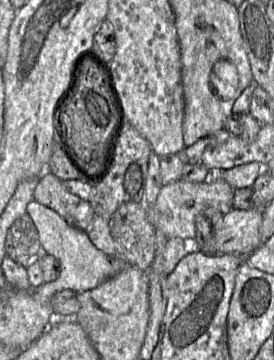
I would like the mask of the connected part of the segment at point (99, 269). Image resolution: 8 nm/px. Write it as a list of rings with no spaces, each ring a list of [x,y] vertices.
[[[32,200],[27,206],[27,214],[31,217],[37,230],[41,249],[59,261],[58,277],[39,288],[32,289],[36,299],[53,300],[61,290],[72,290],[75,293],[96,288],[113,275],[113,257],[98,250],[90,241],[86,231],[70,226],[56,211]]]

